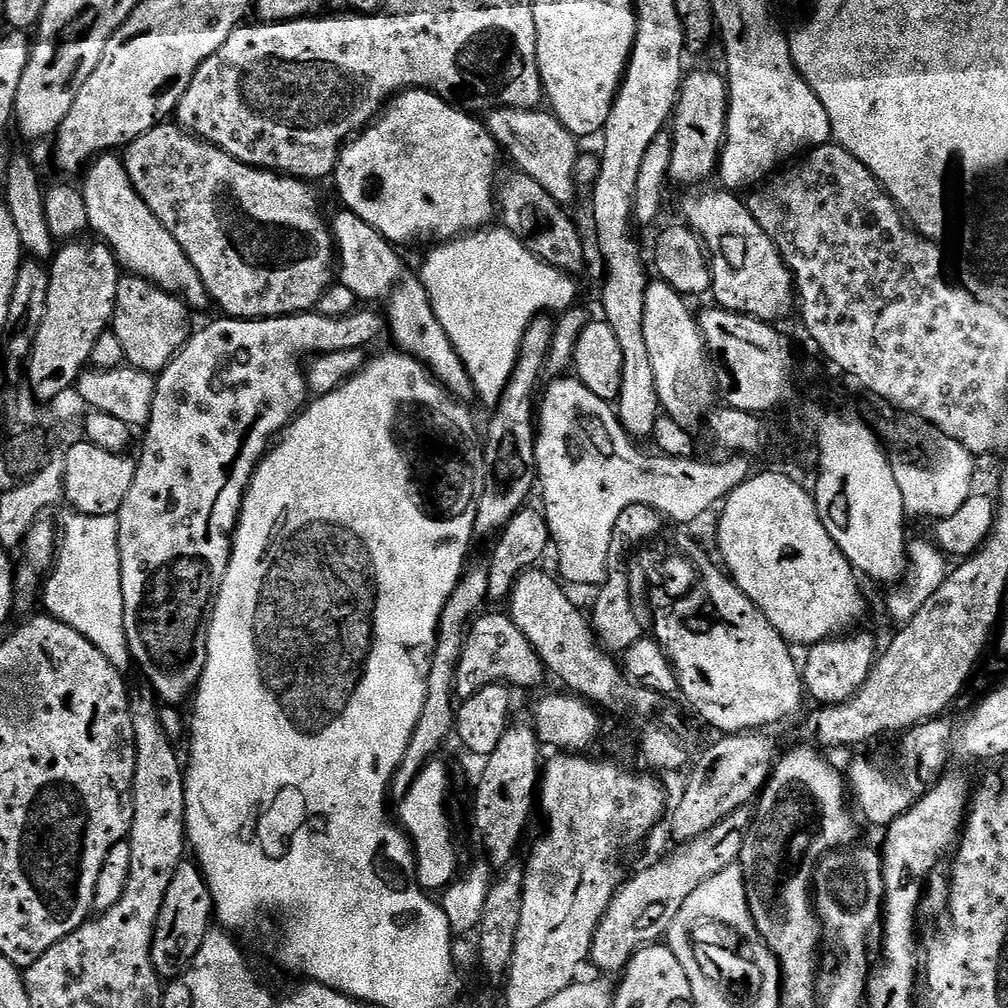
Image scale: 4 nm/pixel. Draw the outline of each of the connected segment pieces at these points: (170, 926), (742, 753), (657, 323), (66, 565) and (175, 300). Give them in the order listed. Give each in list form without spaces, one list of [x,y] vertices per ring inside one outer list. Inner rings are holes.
[[[191,859],[181,860],[174,878],[170,878],[170,890],[162,902],[162,910],[156,919],[156,929],[152,939],[152,964],[156,975],[161,978],[180,978],[192,966],[192,959],[198,954],[210,925],[214,920],[212,895],[204,880],[199,864]]]
[[[764,730],[751,732],[733,732],[721,735],[691,765],[692,773],[684,784],[684,793],[680,796],[680,805],[672,812],[673,841],[683,842],[698,838],[710,826],[714,826],[722,818],[743,808],[748,799],[759,797],[763,787],[772,775],[773,767],[778,759],[776,740]]]
[[[656,278],[646,290],[642,318],[642,334],[646,334],[646,351],[650,354],[661,409],[681,426],[696,424],[700,419],[701,423],[713,411],[712,387],[716,384],[708,361],[710,353],[704,347],[704,335],[688,304],[665,280]]]
[[[71,514],[72,516],[68,516],[64,520],[64,532],[62,528],[62,535],[59,537],[58,540],[58,551],[56,554],[56,563],[47,577],[46,583],[42,589],[42,604],[45,604],[47,611],[51,613],[51,615],[55,616],[56,619],[61,620],[62,623],[68,624],[74,630],[78,630],[78,634],[82,634],[84,637],[88,639],[94,646],[98,646],[98,650],[102,650],[102,654],[106,654],[106,658],[109,660],[113,666],[118,669],[118,671],[127,673],[129,671],[128,667],[131,669],[133,667],[134,661],[132,659],[132,652],[128,649],[128,639],[126,638],[126,626],[124,625],[124,599],[122,598],[122,578],[120,577],[120,547],[118,546],[118,522],[116,521],[116,516],[82,516],[79,514]]]
[[[128,274],[121,279],[116,291],[116,305],[112,311],[110,330],[118,338],[118,342],[122,342],[125,361],[131,367],[138,368],[141,372],[159,374],[179,354],[180,348],[194,331],[194,324],[188,321],[188,315],[190,309],[180,296],[165,292],[140,276]]]

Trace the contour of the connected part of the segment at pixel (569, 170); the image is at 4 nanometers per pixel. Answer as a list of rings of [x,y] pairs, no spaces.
[[[508,110],[505,120],[509,125],[510,142],[507,147],[517,152],[522,159],[528,160],[532,156],[530,174],[538,186],[549,192],[561,206],[576,196],[578,185],[574,179],[576,174],[576,158],[578,155],[577,137],[562,126],[562,122],[551,111],[546,110]]]

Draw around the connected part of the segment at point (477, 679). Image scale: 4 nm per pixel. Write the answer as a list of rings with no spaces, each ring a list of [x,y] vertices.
[[[503,611],[487,612],[477,615],[471,621],[464,638],[464,647],[460,649],[454,692],[461,701],[470,699],[474,694],[478,694],[478,690],[491,684],[507,684],[513,689],[536,688],[543,682],[544,676],[546,677],[546,669],[540,661],[540,655],[520,633],[511,615]]]

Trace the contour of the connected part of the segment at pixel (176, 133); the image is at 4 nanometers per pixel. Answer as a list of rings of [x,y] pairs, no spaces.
[[[161,122],[134,138],[123,149],[122,161],[134,190],[155,215],[184,214],[182,250],[198,270],[211,303],[224,311],[221,313],[237,320],[308,314],[333,283],[334,237],[320,217],[311,183],[275,170],[251,168],[172,122]]]

